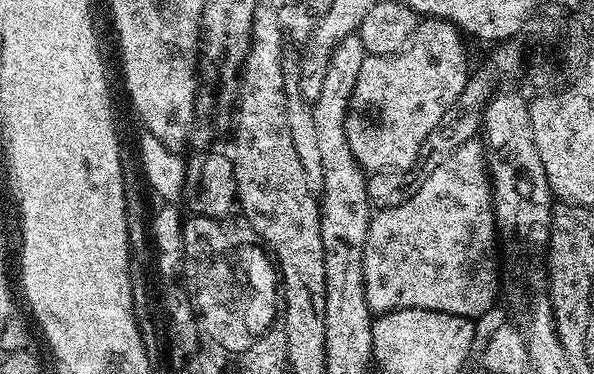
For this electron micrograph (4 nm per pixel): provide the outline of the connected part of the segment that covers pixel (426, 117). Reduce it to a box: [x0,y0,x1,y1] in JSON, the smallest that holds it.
[346,18,470,172]

